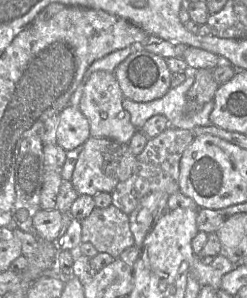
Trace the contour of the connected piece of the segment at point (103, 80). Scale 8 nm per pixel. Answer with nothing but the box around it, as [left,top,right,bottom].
[79,71,137,144]

